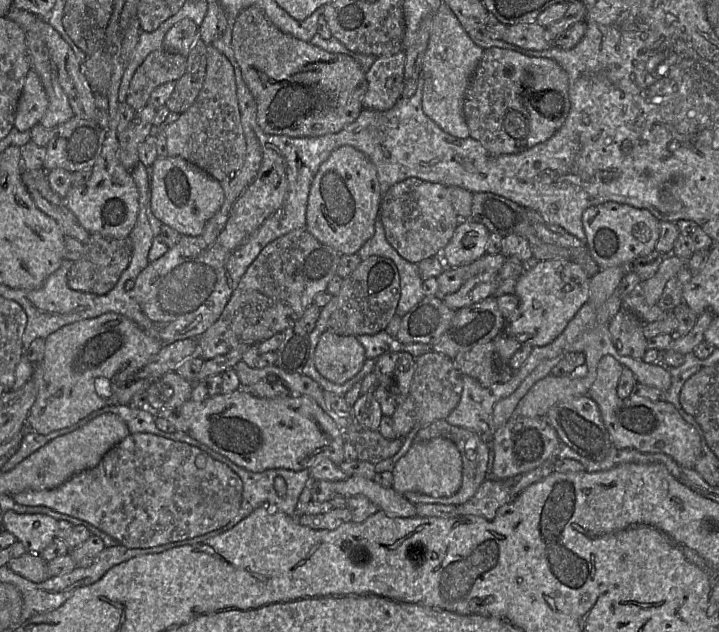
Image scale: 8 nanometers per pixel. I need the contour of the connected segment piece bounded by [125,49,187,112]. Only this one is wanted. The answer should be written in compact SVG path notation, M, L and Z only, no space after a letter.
M165 49L151 52L134 73L125 102L136 112L140 111L158 86L176 82L186 68L186 56Z

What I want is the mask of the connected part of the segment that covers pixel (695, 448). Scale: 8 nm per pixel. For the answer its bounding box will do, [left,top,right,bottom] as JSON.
[588,356,703,468]

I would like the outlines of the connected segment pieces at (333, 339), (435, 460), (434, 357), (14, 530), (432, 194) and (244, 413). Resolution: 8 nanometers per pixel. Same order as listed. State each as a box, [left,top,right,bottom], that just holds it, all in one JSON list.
[[314,330,365,385],[392,438,462,497],[410,349,463,428],[3,513,58,553],[379,177,461,264],[179,389,345,472]]

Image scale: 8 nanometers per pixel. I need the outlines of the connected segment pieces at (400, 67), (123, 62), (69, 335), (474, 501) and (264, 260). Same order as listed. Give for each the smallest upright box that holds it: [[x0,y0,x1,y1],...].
[[362,50,405,111],[63,18,141,239],[26,312,163,435],[457,477,513,520],[198,229,341,361]]

